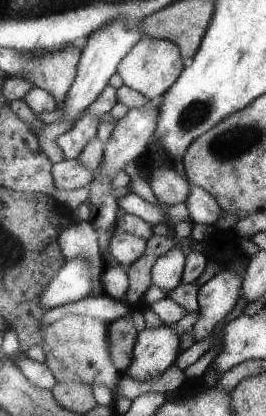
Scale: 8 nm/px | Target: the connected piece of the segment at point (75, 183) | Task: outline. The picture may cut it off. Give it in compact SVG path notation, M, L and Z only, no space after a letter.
M64 158L53 164L53 179L58 189L76 190L89 187L96 172L88 170L78 159Z

